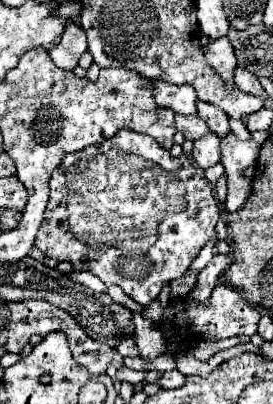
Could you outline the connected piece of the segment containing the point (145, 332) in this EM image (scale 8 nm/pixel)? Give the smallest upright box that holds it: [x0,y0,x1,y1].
[133,313,166,360]

